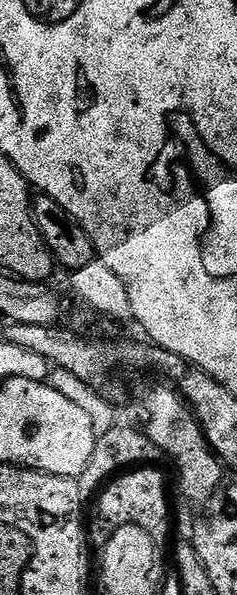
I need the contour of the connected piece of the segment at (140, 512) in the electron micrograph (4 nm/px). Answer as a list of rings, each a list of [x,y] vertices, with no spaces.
[[[143,465],[138,469],[128,470],[118,477],[112,478],[100,490],[97,496],[99,515],[107,529],[133,525],[145,529],[149,537],[153,537],[156,545],[163,542],[171,535],[171,503],[167,500],[167,483],[163,475],[151,465]]]

